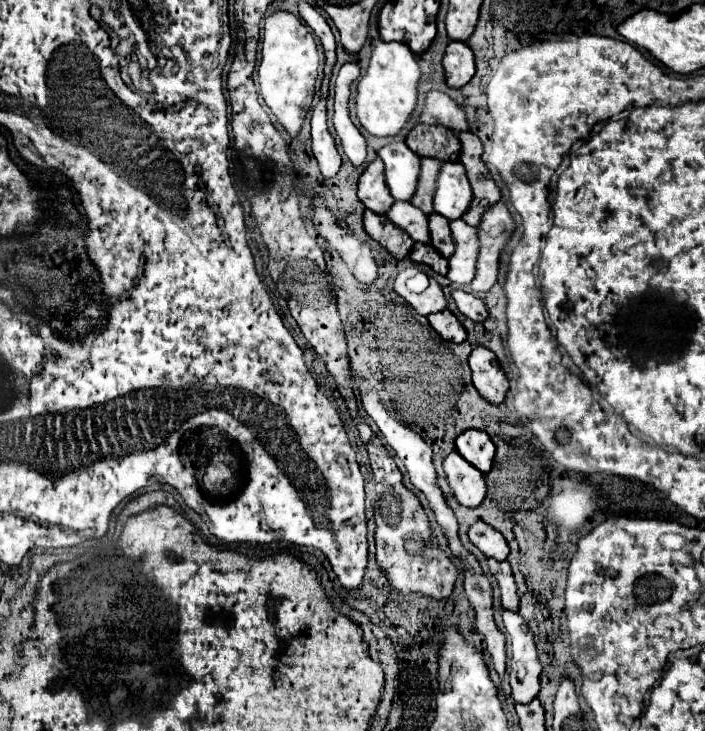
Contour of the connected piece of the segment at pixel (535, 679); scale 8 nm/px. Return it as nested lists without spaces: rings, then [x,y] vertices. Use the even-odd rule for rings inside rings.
[[[503,612],[503,624],[511,636],[511,690],[517,704],[529,704],[539,694],[541,662],[537,658],[535,638],[527,626],[527,620],[517,612]]]

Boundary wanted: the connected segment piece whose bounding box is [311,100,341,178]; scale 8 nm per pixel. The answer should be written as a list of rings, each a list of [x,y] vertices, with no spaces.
[[[321,100],[317,104],[317,108],[313,110],[313,118],[311,118],[311,146],[313,146],[313,156],[319,162],[321,174],[325,178],[331,178],[339,172],[341,168],[341,156],[335,148],[335,140],[327,130],[327,114],[325,114],[325,100]]]

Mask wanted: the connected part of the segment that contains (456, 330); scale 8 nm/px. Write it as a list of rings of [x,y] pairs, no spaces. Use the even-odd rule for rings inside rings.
[[[443,310],[439,314],[431,314],[429,322],[439,332],[439,336],[445,340],[451,340],[451,342],[465,342],[467,340],[467,330],[461,326],[461,322],[449,310]]]

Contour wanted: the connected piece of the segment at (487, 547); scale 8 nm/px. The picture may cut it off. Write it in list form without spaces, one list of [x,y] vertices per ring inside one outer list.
[[[475,522],[469,528],[469,538],[487,558],[505,560],[509,556],[509,546],[503,534],[485,522]]]

